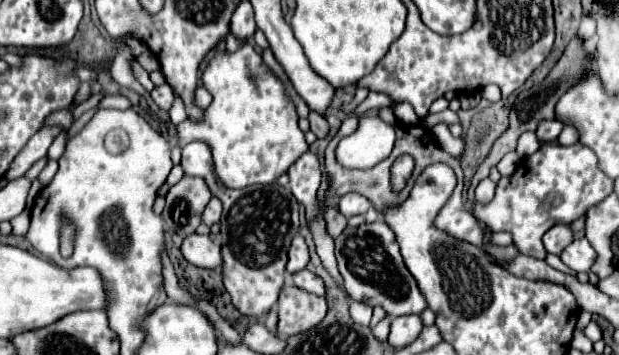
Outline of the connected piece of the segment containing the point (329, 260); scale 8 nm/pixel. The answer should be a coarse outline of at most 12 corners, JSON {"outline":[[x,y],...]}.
{"outline":[[323,213],[311,223],[317,253],[337,283],[343,283],[325,231]]}

